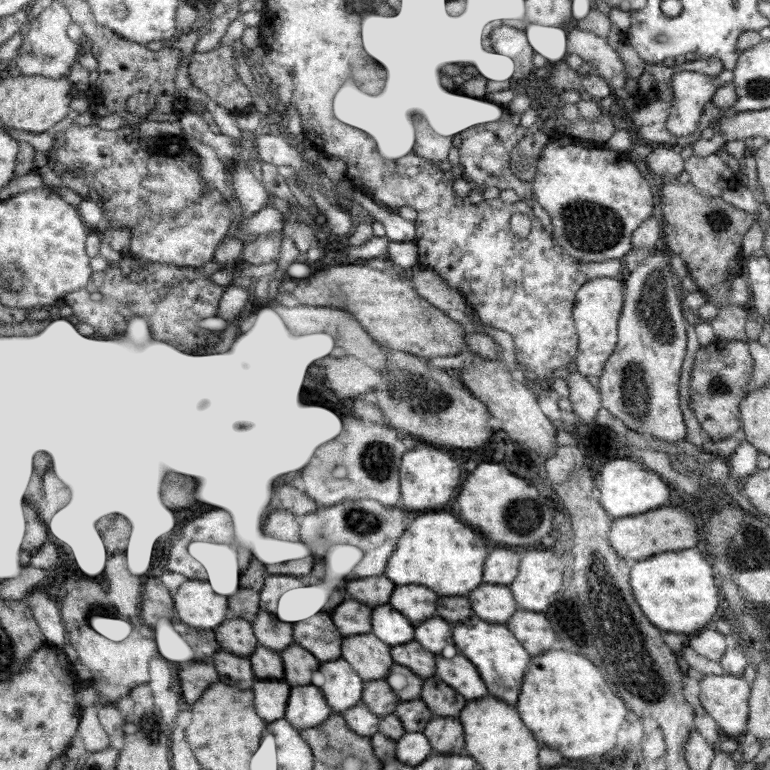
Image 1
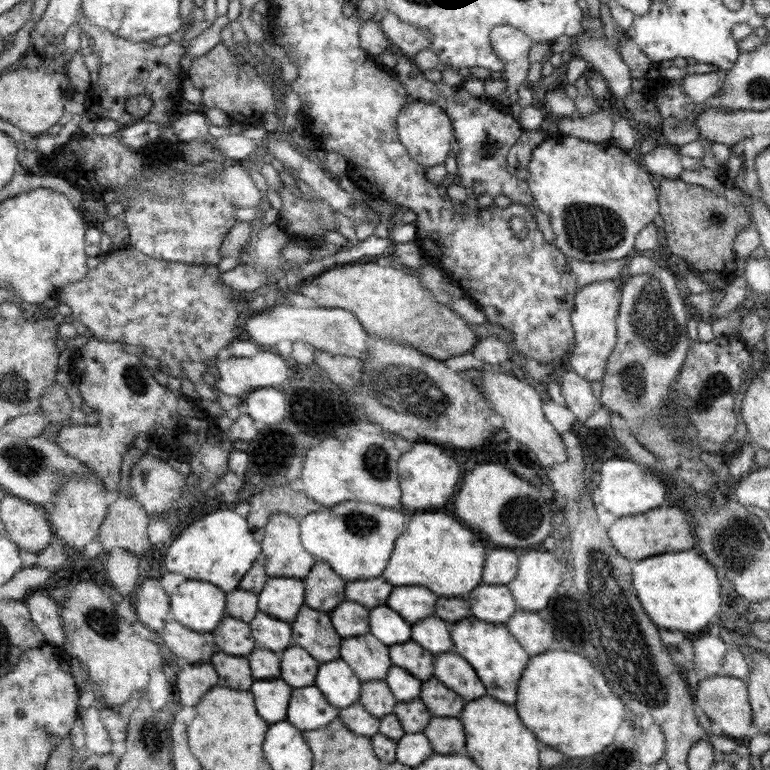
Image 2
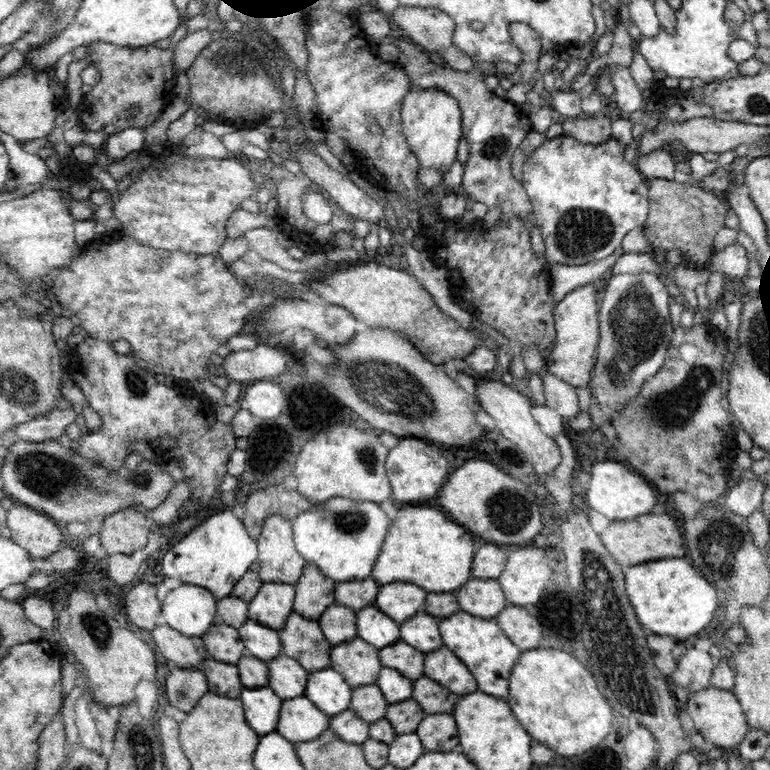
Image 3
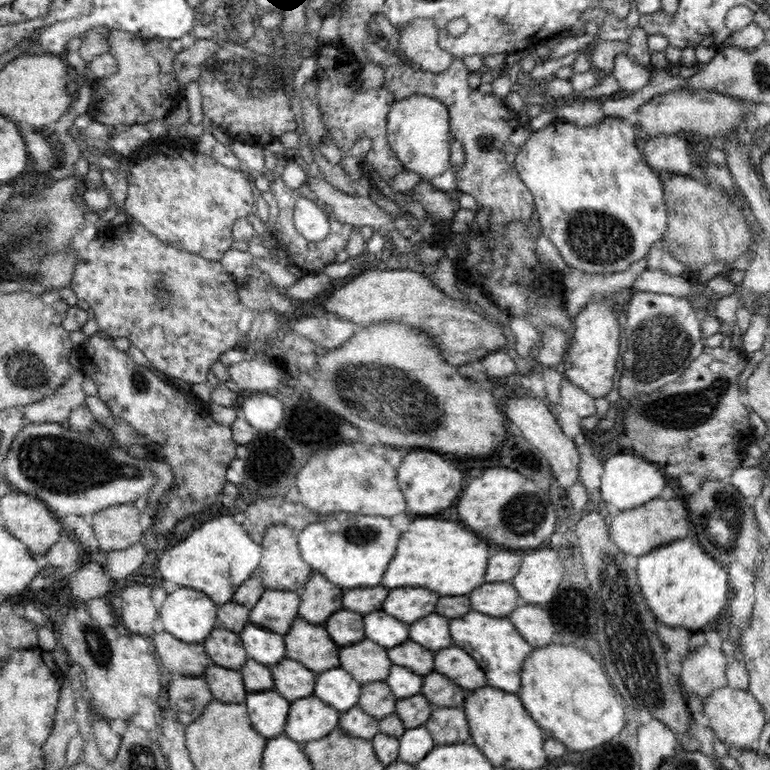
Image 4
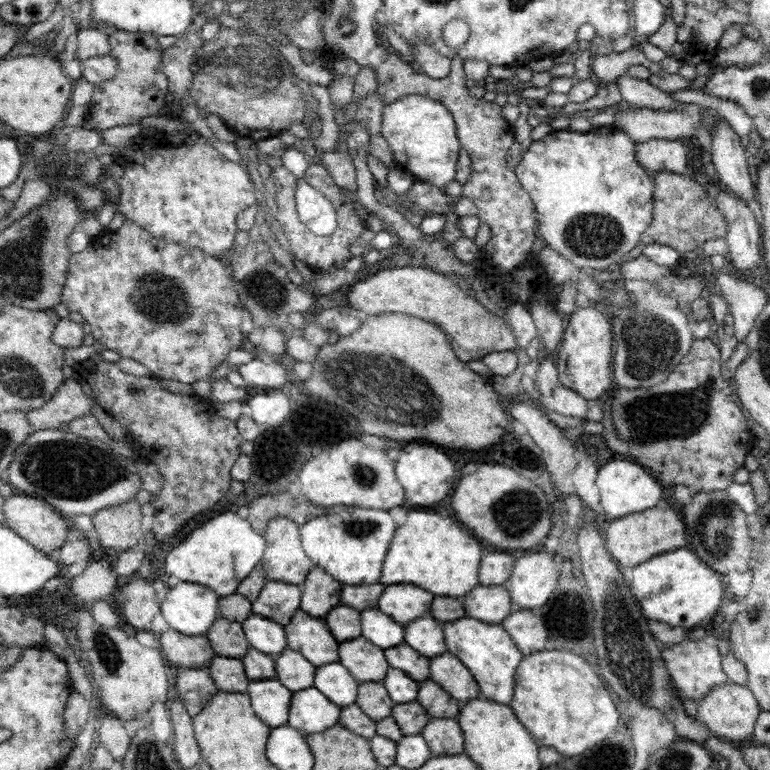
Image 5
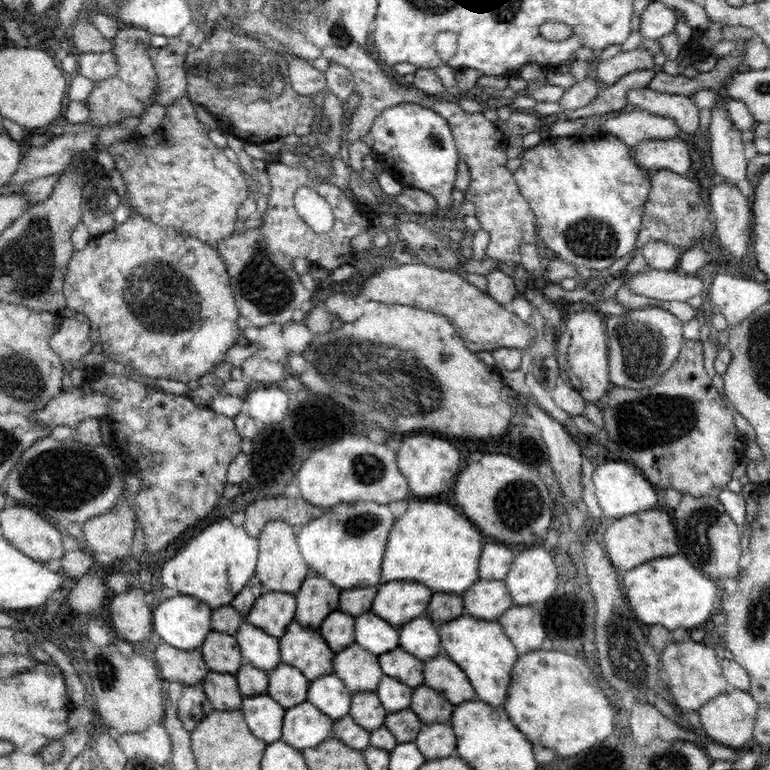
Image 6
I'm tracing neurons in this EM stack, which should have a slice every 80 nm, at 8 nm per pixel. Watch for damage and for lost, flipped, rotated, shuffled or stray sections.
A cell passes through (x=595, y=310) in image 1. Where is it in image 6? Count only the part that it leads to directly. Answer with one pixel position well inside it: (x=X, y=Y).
(x=580, y=352)

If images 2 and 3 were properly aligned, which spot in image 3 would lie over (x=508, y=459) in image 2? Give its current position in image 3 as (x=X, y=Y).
(x=496, y=457)

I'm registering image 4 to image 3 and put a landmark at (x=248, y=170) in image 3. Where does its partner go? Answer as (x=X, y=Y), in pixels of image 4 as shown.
(x=251, y=184)

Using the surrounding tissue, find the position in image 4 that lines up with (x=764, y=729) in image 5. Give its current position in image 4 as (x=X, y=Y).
(x=769, y=737)

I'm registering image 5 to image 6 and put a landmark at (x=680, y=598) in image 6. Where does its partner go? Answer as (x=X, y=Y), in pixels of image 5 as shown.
(x=684, y=592)

